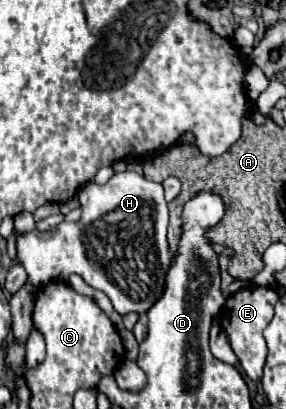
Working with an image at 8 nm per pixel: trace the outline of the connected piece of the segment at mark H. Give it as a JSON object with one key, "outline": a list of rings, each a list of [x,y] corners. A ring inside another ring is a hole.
{"outline":[[[123,171],[123,173],[115,173],[105,185],[97,185],[93,181],[85,183],[81,187],[81,191],[89,191],[89,195],[79,197],[81,209],[83,209],[83,215],[79,221],[75,221],[75,223],[63,221],[51,231],[41,233],[37,229],[33,229],[31,233],[17,237],[17,259],[29,275],[27,283],[31,283],[35,287],[43,287],[45,283],[51,283],[51,281],[67,281],[71,273],[77,273],[93,289],[103,291],[111,299],[111,303],[119,315],[147,313],[153,307],[153,303],[163,295],[165,277],[173,263],[173,255],[167,245],[169,213],[167,213],[163,185],[145,179],[143,175],[139,175],[135,171]],[[97,219],[101,219],[101,255],[89,253],[87,249],[91,249],[91,245],[87,245],[87,239],[85,239],[87,227],[91,223],[95,223]]]}

